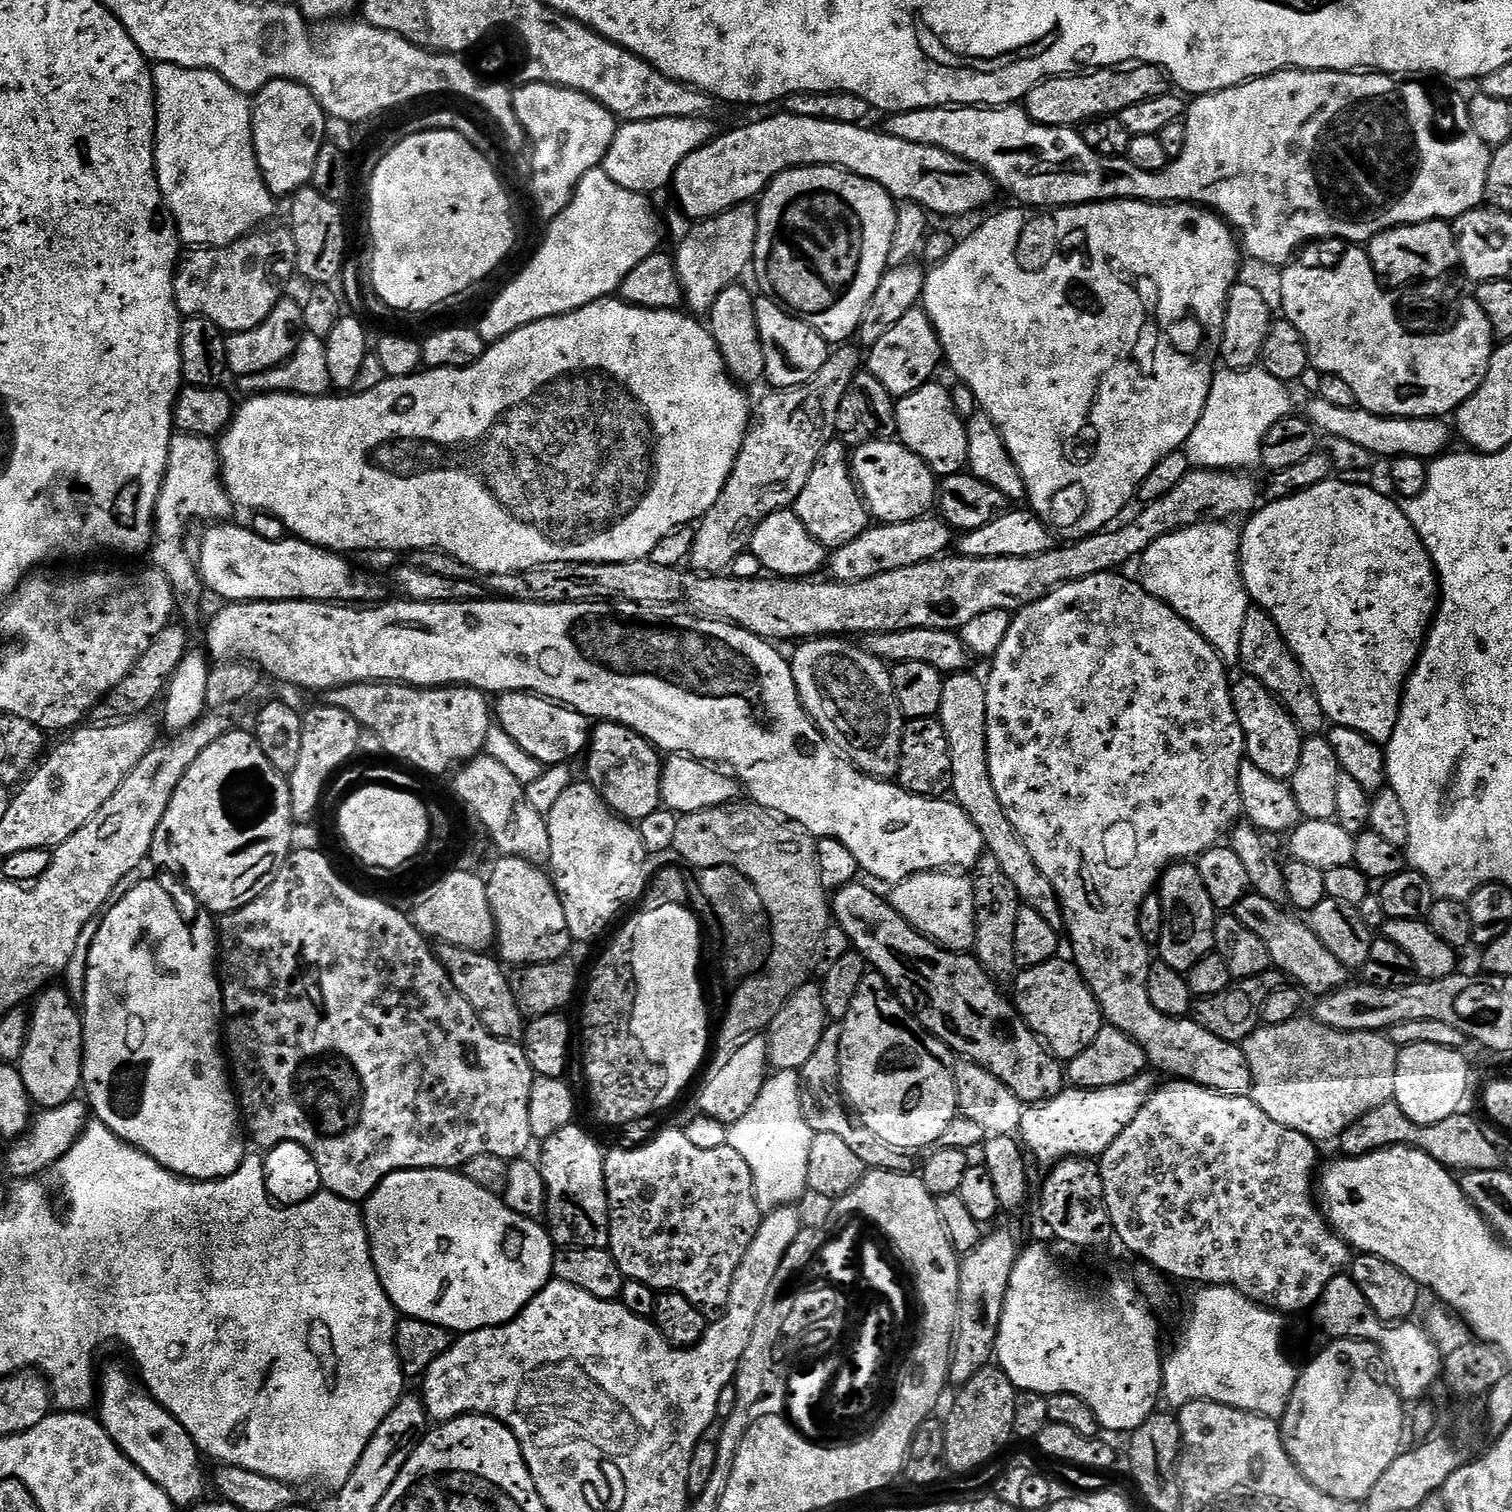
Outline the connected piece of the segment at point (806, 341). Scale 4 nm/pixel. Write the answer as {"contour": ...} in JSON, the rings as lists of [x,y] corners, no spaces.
{"contour":[[[771,295],[768,296],[755,297],[758,334],[764,359],[764,380],[772,383],[771,387],[776,390],[809,384],[814,374],[818,374],[818,370],[826,366],[830,345],[820,336],[817,328],[808,325],[807,320],[789,312],[783,304]]]}

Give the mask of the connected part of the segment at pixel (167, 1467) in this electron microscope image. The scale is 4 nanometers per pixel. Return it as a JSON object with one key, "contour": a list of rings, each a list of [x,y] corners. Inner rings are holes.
{"contour":[[[108,1364],[102,1368],[98,1372],[98,1419],[106,1434],[110,1434],[118,1450],[122,1450],[126,1458],[130,1458],[130,1462],[134,1462],[134,1466],[150,1478],[150,1482],[164,1491],[166,1498],[170,1498],[177,1509],[191,1509],[201,1503],[210,1484],[206,1472],[204,1476],[202,1453],[190,1434],[186,1434],[184,1427],[148,1395],[134,1376],[132,1381],[131,1374],[122,1365]]]}

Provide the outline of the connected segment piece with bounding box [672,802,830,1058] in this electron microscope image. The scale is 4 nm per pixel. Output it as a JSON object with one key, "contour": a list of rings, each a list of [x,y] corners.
{"contour":[[[733,802],[723,808],[707,808],[680,816],[672,852],[680,855],[689,869],[736,868],[753,884],[764,903],[772,934],[772,953],[767,962],[729,995],[728,1012],[719,1021],[720,1033],[714,1036],[717,1057],[734,1054],[752,1036],[768,1030],[796,988],[809,979],[812,959],[828,932],[828,920],[830,924],[830,896],[821,878],[817,843],[817,837],[795,820],[785,820],[751,802]]]}

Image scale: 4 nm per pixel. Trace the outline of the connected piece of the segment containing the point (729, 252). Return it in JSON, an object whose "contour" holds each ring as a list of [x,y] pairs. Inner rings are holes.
{"contour":[[[755,203],[739,204],[714,218],[693,223],[677,243],[680,245],[674,251],[674,259],[689,313],[711,312],[718,294],[737,283],[747,268],[749,271],[756,254],[757,211]]]}

